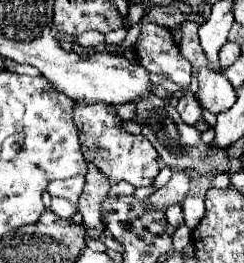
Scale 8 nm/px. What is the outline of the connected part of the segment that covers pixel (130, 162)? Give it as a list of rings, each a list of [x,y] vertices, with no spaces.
[[[75,101],[73,107],[73,121],[79,131],[79,141],[81,141],[81,153],[85,161],[97,165],[101,173],[109,179],[111,185],[119,181],[127,181],[133,187],[151,187],[155,175],[159,173],[159,163],[157,163],[157,151],[153,145],[143,135],[131,135],[125,131],[123,119],[111,111],[111,105],[85,105],[85,101]]]

